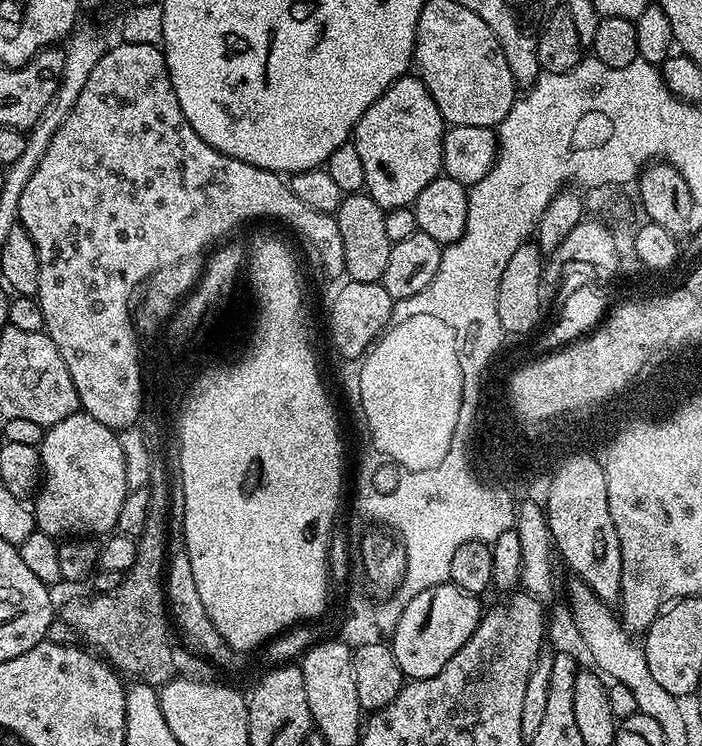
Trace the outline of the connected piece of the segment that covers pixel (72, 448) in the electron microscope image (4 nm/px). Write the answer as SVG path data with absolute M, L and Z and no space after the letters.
M83 410L70 418L62 418L62 422L51 425L45 432L48 433L44 441L38 444L42 483L34 503L37 529L57 538L92 538L97 535L95 532L111 533L117 527L123 500L130 491L119 435Z

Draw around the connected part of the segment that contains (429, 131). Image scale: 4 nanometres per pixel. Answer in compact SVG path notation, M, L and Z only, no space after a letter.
M405 74L395 80L362 114L356 124L354 143L362 157L362 167L366 169L364 188L374 202L382 209L406 208L415 205L418 194L426 190L430 181L441 175L444 162L444 133L446 125L434 98L428 92L424 81L416 74Z

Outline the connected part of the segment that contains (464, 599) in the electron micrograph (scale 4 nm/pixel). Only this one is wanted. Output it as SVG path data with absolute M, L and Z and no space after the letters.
M454 583L435 584L430 590L422 590L402 610L398 626L390 633L390 647L398 666L408 680L425 680L438 674L466 646L480 624L482 607L475 595L464 592Z

